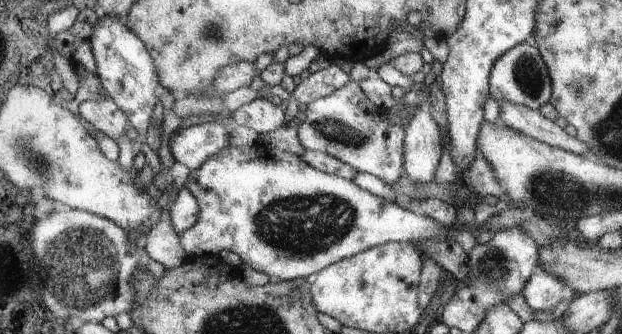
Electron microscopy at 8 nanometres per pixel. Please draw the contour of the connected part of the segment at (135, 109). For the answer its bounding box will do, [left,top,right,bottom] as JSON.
[92,16,161,143]

